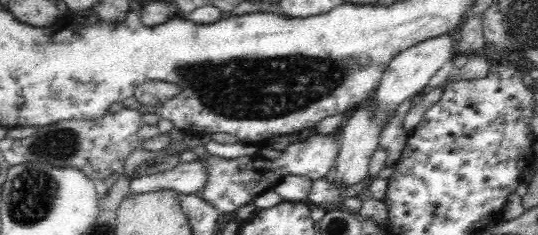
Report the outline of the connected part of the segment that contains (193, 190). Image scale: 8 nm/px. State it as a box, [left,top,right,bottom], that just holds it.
[130,159,210,196]

